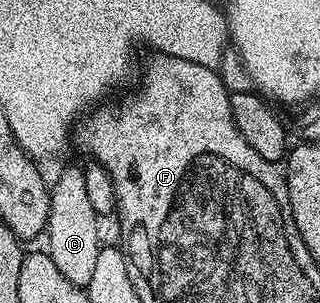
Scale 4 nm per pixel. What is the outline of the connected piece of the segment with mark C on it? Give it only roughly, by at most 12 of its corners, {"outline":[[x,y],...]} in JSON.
{"outline":[[81,169],[49,194],[49,258],[88,287],[103,248]]}

